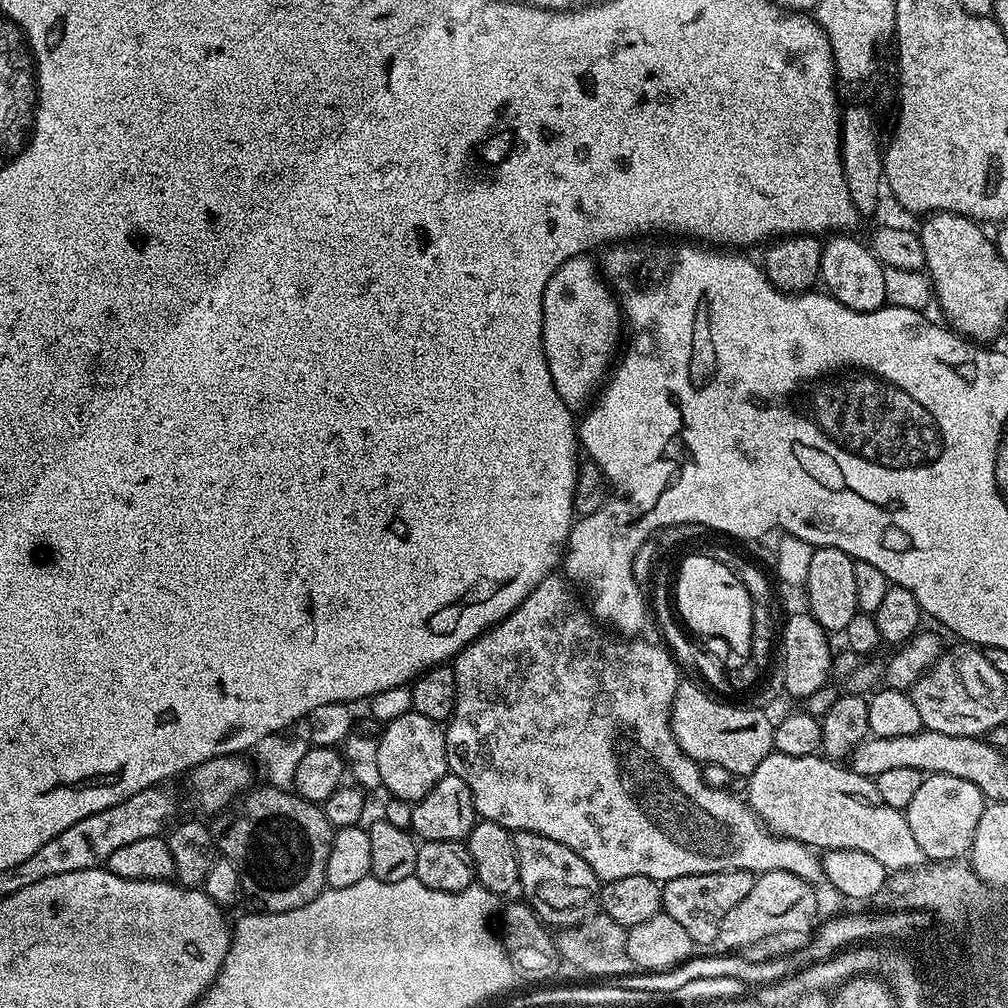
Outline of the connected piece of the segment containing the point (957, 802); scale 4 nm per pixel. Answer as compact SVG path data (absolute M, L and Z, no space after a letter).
M925 775L922 786L918 786L906 810L910 834L914 834L914 842L922 846L929 861L959 861L960 855L963 852L965 855L971 849L974 830L978 830L978 818L982 818L985 807L982 790L978 790L974 782L966 782L966 778L953 776Z

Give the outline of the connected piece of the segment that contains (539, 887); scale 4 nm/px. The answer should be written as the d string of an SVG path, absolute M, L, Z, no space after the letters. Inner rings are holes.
M517 832L512 841L518 858L519 887L524 888L526 895L533 896L528 897L532 899L532 909L545 925L556 930L574 928L593 915L592 907L595 909L598 904L596 875L570 846L562 846L562 842L554 842L554 838L533 832Z

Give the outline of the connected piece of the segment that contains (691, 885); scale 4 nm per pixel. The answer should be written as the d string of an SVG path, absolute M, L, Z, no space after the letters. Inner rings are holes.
M726 870L725 872L710 872L708 874L686 874L682 878L663 881L660 889L660 902L663 915L674 918L686 934L690 934L693 945L712 944L722 926L722 918L730 914L746 896L750 894L750 886L756 881L751 872L742 870Z

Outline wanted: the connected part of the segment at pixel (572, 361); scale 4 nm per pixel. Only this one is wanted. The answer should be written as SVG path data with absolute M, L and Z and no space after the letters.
M581 254L571 256L569 260L562 262L562 266L554 270L550 282L546 282L546 294L542 298L542 340L546 362L550 366L550 378L554 378L554 386L562 402L566 402L573 410L583 409L593 399L594 393L609 375L617 359L618 349L621 347L622 309L620 301L608 281L604 279L597 261L595 264L592 258L591 255Z

